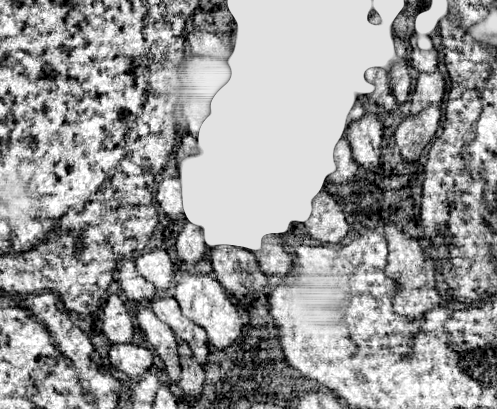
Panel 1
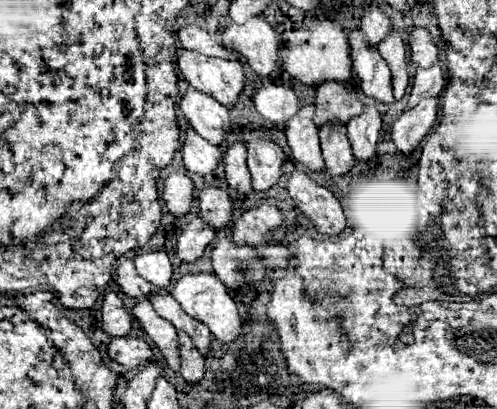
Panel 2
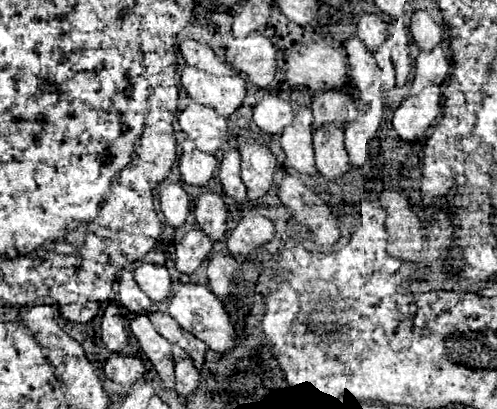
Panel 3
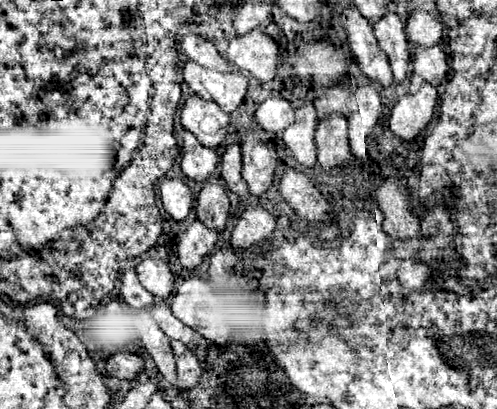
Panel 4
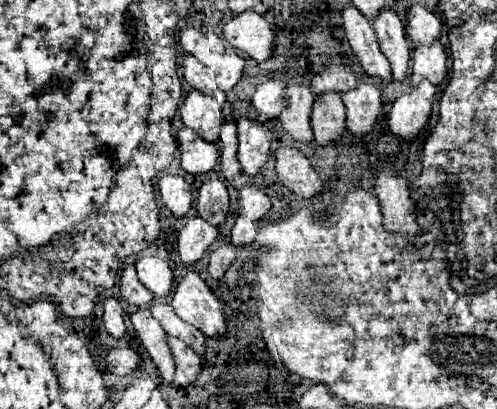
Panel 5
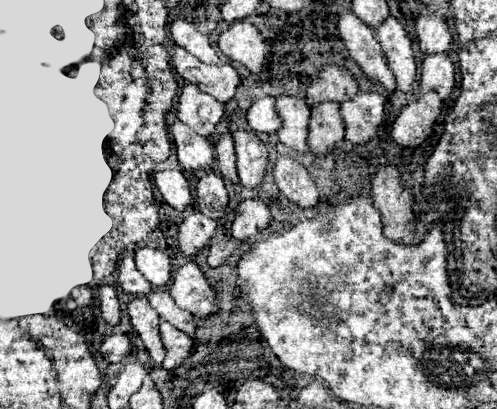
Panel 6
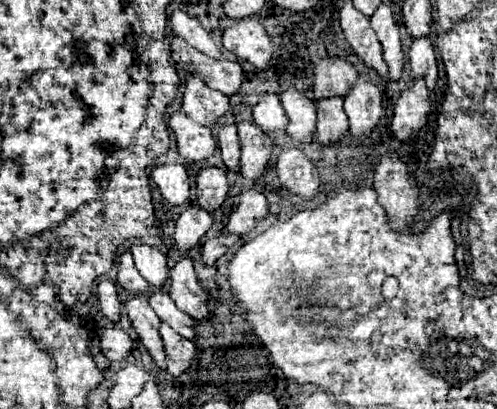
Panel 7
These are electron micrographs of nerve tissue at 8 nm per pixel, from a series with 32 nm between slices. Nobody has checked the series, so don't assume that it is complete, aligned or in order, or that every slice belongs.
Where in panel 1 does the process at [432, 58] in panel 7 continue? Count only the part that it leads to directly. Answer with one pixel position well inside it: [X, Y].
[430, 90]

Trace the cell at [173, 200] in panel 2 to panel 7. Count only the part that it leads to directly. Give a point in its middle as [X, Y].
[172, 180]

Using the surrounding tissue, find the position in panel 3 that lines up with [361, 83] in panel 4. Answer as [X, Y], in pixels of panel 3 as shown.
[362, 105]

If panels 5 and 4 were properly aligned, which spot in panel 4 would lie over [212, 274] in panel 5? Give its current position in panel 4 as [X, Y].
[212, 276]

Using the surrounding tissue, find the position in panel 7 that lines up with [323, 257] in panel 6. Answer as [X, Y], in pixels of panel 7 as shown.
[321, 251]

